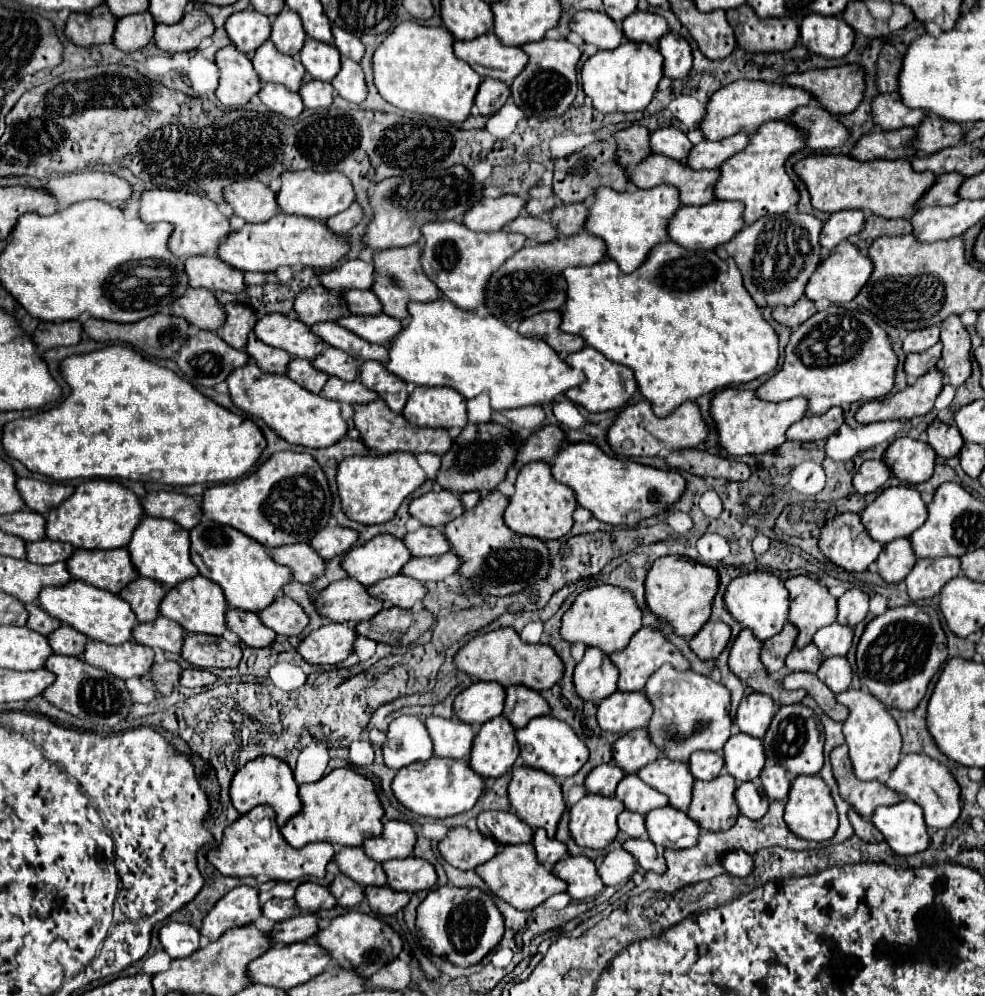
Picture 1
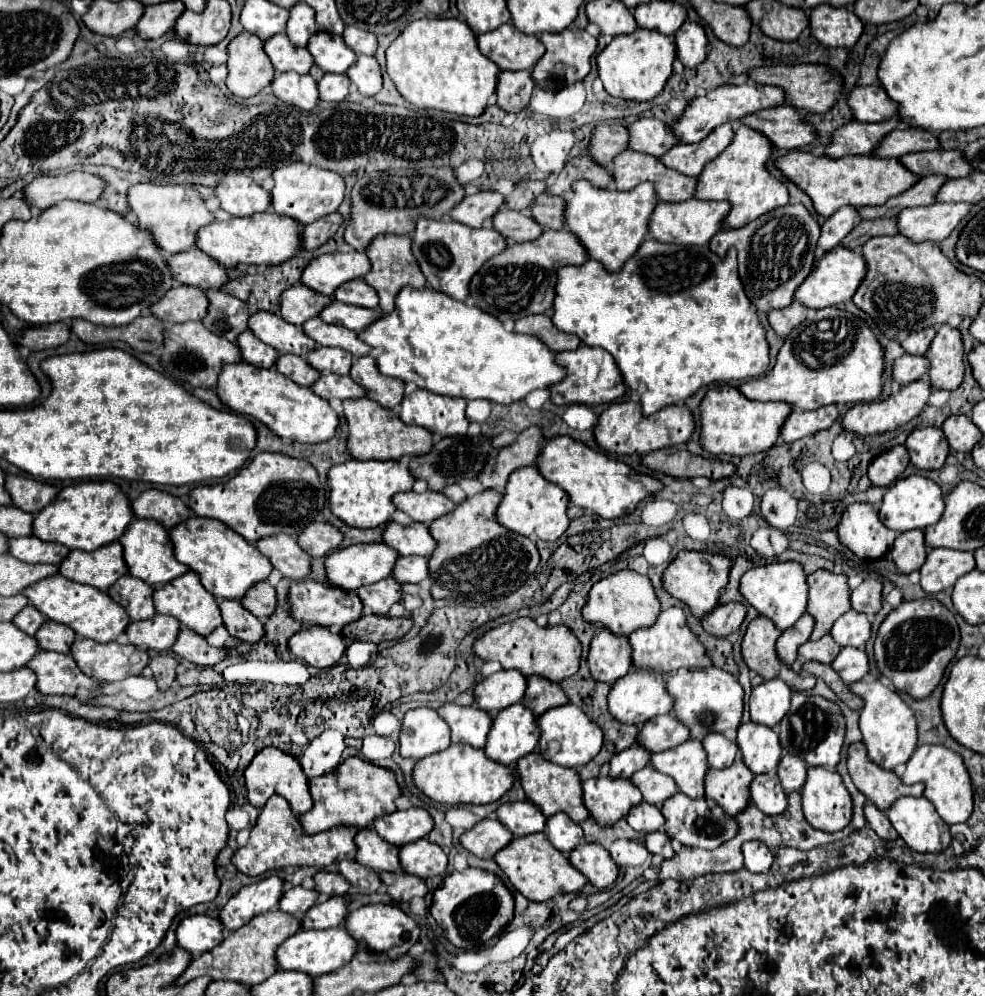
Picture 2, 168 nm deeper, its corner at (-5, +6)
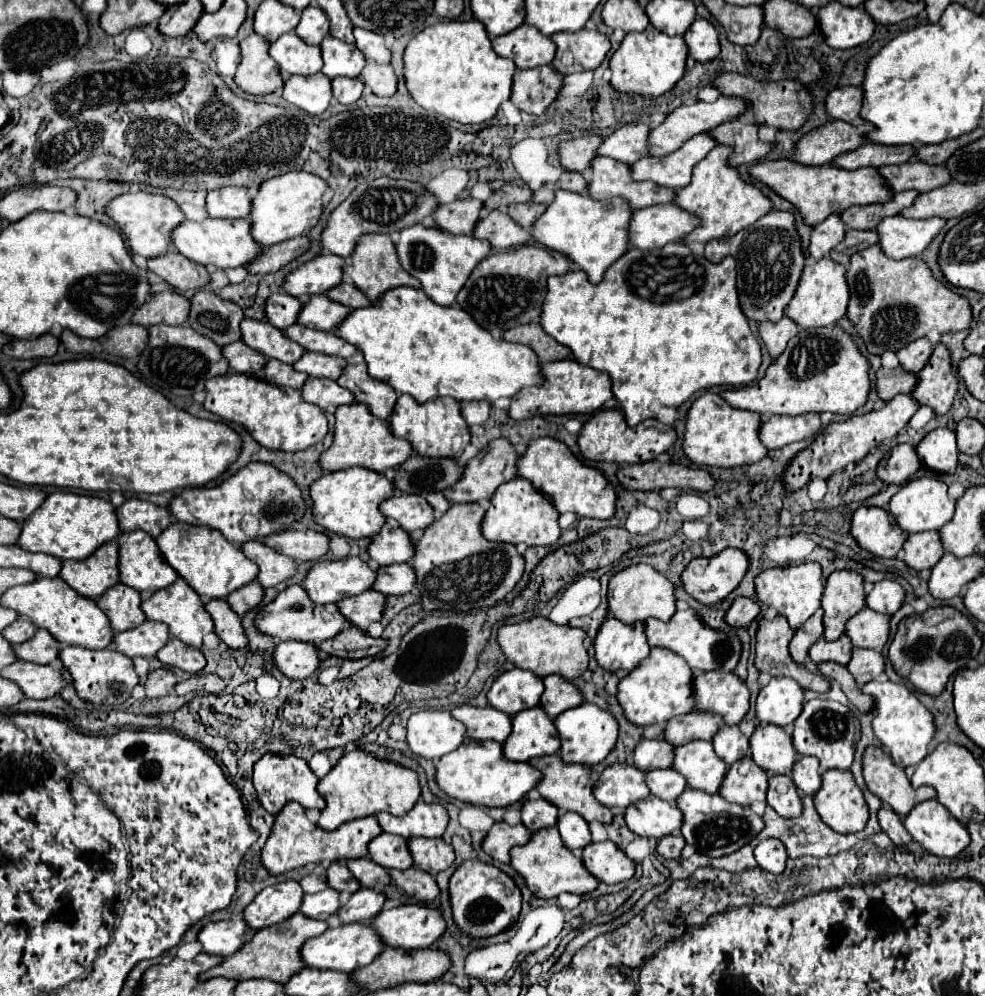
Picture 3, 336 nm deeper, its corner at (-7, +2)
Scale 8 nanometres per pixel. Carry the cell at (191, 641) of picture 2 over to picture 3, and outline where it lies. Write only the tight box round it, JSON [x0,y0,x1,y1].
[157,639,205,673]

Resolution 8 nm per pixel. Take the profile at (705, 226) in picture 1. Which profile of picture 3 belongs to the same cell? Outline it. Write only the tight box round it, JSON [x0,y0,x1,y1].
[629,203,695,251]

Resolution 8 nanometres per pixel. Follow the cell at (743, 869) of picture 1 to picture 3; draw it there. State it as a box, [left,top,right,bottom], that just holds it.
[755,839,787,875]

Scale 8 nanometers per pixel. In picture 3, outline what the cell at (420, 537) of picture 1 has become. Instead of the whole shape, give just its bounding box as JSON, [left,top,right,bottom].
[369,523,415,565]

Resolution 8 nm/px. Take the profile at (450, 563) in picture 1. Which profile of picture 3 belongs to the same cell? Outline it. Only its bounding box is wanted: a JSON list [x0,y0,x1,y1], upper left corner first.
[373,563,415,595]

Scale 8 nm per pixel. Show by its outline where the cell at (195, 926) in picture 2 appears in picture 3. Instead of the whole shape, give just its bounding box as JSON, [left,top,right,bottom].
[197,921,249,957]

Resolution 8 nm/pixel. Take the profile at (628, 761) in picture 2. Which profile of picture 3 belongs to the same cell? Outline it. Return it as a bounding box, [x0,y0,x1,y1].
[633,739,673,771]

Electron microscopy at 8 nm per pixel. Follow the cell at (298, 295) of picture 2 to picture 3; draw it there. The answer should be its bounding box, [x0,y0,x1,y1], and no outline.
[267,293,303,329]

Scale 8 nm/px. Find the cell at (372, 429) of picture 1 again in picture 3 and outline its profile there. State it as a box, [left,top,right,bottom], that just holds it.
[319,403,413,473]

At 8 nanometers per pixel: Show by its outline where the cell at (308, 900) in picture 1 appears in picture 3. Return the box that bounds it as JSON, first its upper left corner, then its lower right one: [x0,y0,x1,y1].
[327,865,361,893]

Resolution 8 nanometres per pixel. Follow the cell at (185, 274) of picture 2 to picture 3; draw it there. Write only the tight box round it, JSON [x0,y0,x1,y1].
[147,251,211,291]

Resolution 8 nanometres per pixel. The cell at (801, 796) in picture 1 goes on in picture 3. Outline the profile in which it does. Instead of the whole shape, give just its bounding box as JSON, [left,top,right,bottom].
[813,771,869,833]

